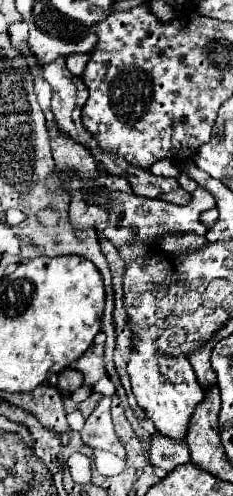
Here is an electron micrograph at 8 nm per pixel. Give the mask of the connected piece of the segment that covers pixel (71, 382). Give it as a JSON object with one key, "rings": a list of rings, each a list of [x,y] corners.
{"rings":[[[64,370],[64,372],[60,372],[58,374],[58,390],[60,392],[74,392],[76,388],[80,388],[82,386],[82,374],[78,372],[78,370]]]}

